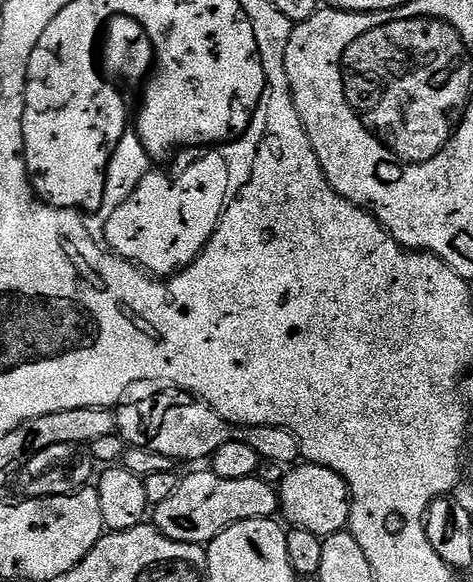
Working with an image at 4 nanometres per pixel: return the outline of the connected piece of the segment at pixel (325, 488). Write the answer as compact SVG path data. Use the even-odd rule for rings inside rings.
M294 465L279 485L280 517L290 527L306 530L323 540L333 534L342 533L348 527L349 504L347 484L334 470L326 466Z

